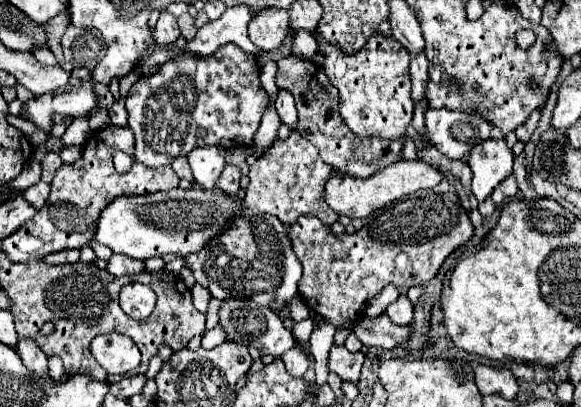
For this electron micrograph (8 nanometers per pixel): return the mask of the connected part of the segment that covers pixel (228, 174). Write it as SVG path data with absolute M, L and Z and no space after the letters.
M226 164L222 174L220 174L220 178L218 178L218 182L216 182L216 186L222 192L234 196L238 192L238 188L240 188L240 168L236 168L232 164Z

